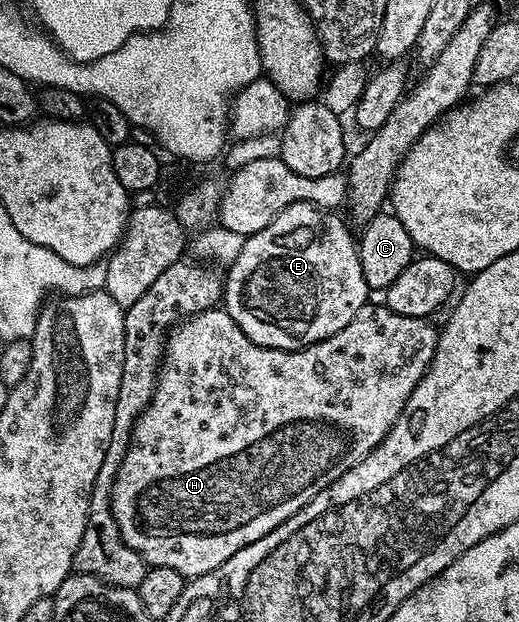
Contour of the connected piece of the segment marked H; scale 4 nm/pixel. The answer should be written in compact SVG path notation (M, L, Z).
M220 306L208 308L204 312L195 312L193 316L181 319L168 334L168 342L164 346L164 359L156 378L156 392L136 420L132 431L132 444L126 450L126 458L118 470L116 481L112 483L112 516L126 546L130 546L139 556L145 557L151 567L178 570L178 574L185 578L201 576L222 566L222 562L238 554L238 550L270 534L270 530L274 530L279 524L286 522L286 518L290 518L302 506L306 506L314 495L314 489L325 479L323 476L327 472L335 473L345 463L343 460L347 456L362 458L367 452L375 450L388 437L388 431L394 426L397 418L404 413L404 407L414 386L418 386L434 358L438 339L437 325L428 324L432 322L427 319L403 316L392 312L386 306L379 307L369 307L363 314L352 319L345 328L338 330L338 334L319 340L309 348L300 348L297 352L263 348L250 342L250 338L242 334L238 322L234 322L234 318L230 318L230 314Z

